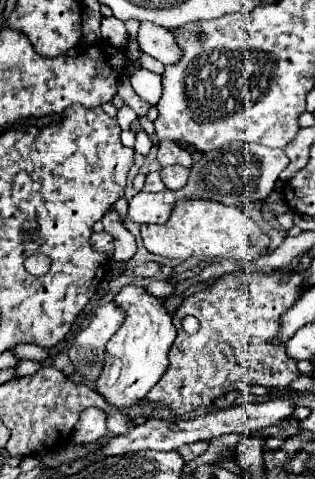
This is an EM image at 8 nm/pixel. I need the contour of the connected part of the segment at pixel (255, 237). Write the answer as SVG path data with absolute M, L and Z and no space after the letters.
M183 199L175 203L169 221L163 225L141 225L141 237L145 249L157 255L179 259L203 257L203 261L213 257L237 257L245 267L261 257L269 245L269 237L239 207L207 199Z

